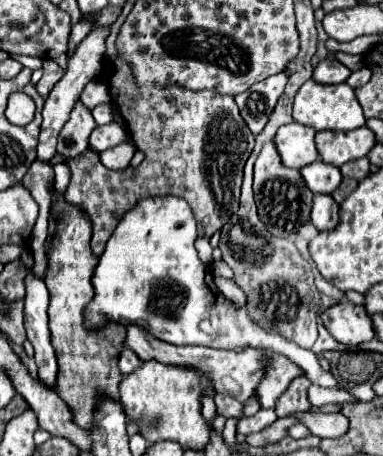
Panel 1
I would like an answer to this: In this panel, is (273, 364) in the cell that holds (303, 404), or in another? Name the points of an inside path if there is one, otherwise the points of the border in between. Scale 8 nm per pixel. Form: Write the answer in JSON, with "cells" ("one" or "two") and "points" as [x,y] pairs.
{"cells":"two","points":[[275,408],[276,401],[288,390],[290,383],[294,379],[296,379],[296,377],[303,376]]}

